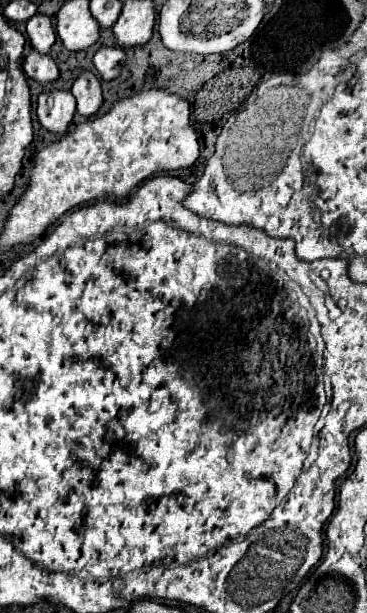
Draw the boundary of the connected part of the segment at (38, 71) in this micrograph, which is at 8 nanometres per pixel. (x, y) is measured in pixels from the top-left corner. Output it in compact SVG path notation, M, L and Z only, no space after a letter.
M29 50L29 54L23 60L23 70L31 80L39 84L51 84L59 78L59 68L53 62L53 58L43 56L37 50Z

